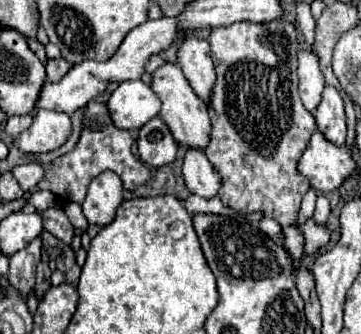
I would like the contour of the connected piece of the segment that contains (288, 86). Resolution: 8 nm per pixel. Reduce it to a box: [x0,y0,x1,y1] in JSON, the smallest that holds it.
[204,19,318,265]

